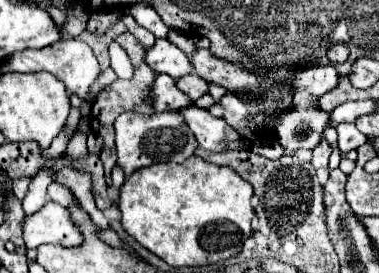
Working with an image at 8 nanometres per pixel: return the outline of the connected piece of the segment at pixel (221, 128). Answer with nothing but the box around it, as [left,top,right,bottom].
[181,105,247,151]

